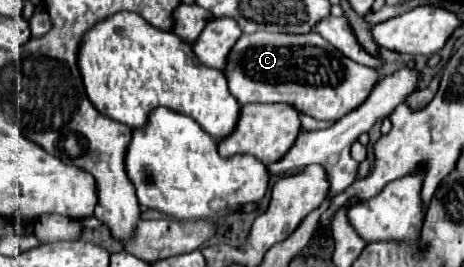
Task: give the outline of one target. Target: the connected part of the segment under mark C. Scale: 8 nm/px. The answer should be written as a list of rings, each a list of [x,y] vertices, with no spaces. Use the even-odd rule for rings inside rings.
[[[256,31],[252,35],[242,35],[238,43],[230,49],[226,57],[226,79],[228,89],[236,97],[240,105],[246,103],[288,103],[298,109],[298,113],[310,115],[322,121],[338,121],[346,113],[354,111],[354,107],[362,105],[364,99],[376,85],[378,75],[372,67],[364,67],[354,63],[352,59],[344,57],[336,47],[332,47],[326,39],[318,33],[304,33],[304,35],[290,35],[290,33],[266,33]]]

